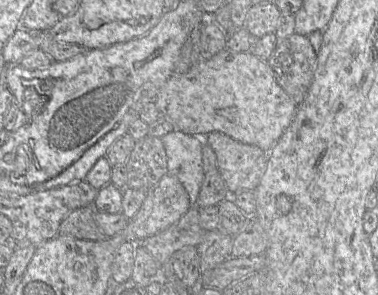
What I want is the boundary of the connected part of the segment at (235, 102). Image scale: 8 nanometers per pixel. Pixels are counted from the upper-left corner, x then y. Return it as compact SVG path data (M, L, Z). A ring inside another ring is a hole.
M227 47L209 60L198 61L188 72L173 74L159 91L155 103L160 113L174 126L174 131L206 137L211 132L221 132L242 143L257 145L267 153L292 122L297 106L277 83L267 60L250 51L235 52Z

